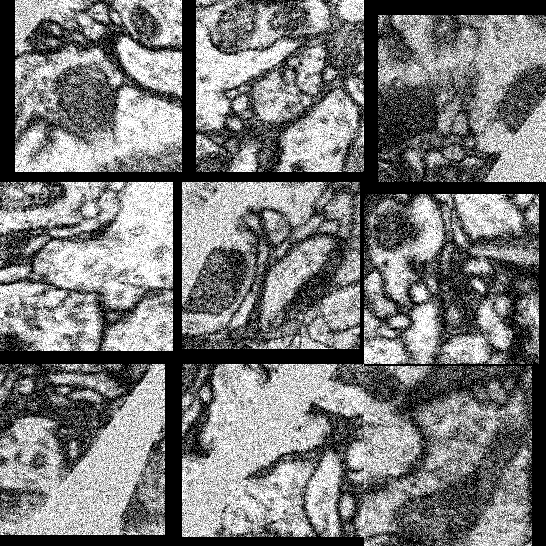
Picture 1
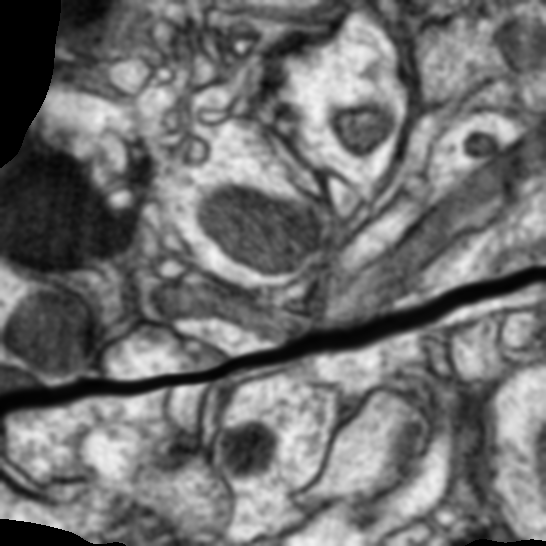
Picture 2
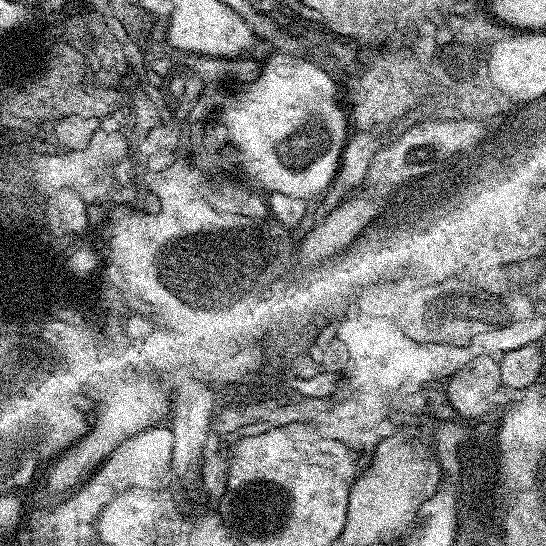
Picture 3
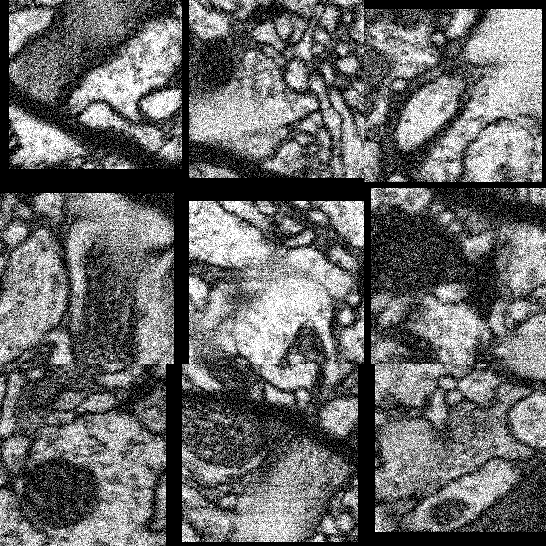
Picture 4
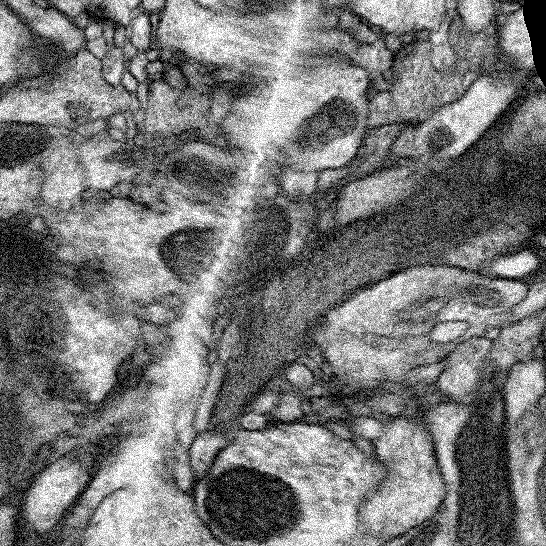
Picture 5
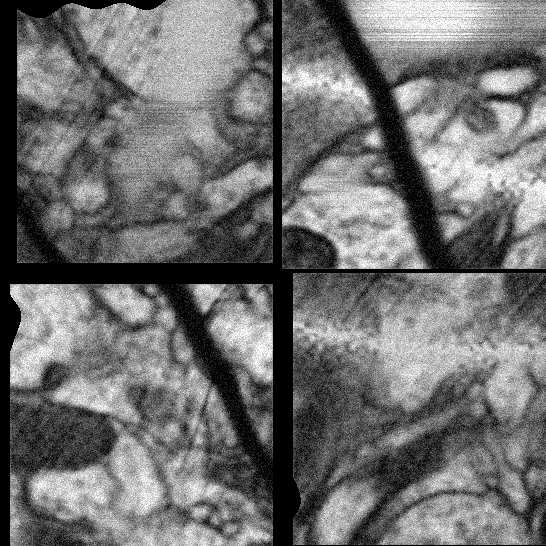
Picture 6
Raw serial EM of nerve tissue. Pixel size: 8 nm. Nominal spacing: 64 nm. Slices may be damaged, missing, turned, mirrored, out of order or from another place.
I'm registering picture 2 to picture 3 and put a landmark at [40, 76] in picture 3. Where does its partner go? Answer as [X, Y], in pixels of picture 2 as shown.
[100, 15]

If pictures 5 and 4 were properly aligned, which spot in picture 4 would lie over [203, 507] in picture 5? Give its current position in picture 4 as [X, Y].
[21, 498]

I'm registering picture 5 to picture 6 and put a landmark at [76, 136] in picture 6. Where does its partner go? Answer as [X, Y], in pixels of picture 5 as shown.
[325, 94]

